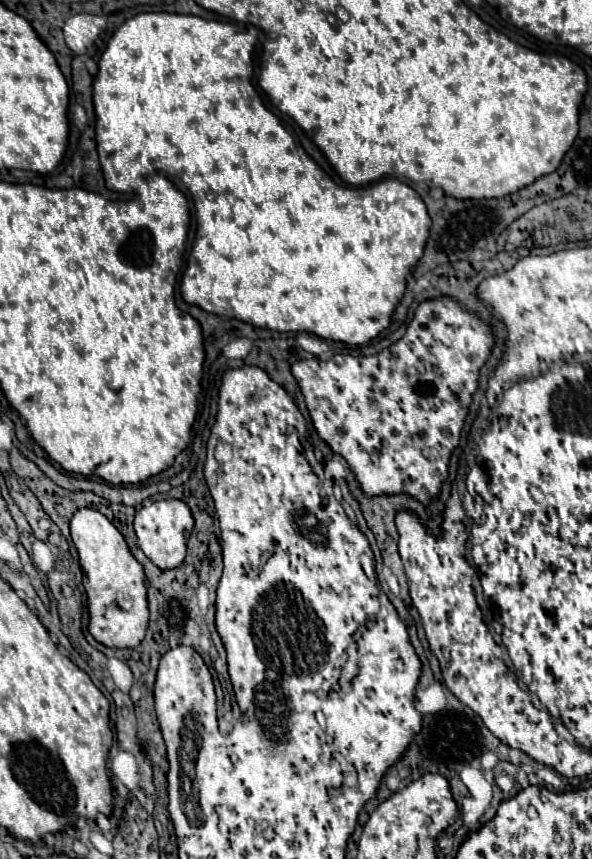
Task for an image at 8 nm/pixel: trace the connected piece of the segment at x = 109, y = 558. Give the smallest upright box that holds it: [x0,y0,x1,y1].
[70,508,148,648]

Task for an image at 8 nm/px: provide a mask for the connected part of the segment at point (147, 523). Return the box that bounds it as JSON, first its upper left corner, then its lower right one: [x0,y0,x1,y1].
[134,500,194,570]

